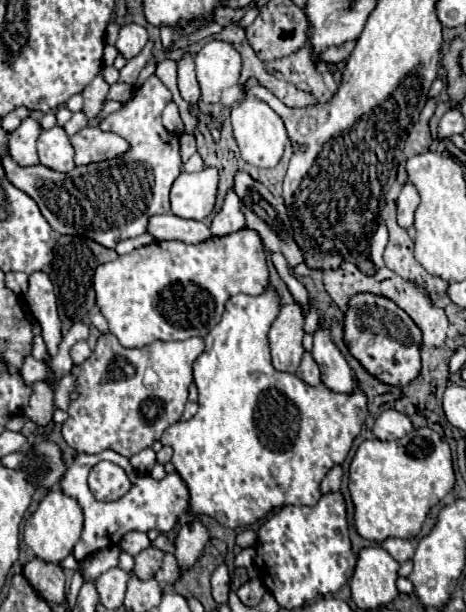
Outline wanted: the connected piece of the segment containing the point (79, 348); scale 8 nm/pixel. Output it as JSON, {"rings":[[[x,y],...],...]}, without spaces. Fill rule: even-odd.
{"rings":[[[79,341],[79,343],[75,343],[73,347],[71,347],[71,359],[73,359],[73,363],[75,365],[81,365],[81,361],[87,361],[89,357],[91,357],[91,349],[89,349],[89,345],[87,345],[87,341]]]}

